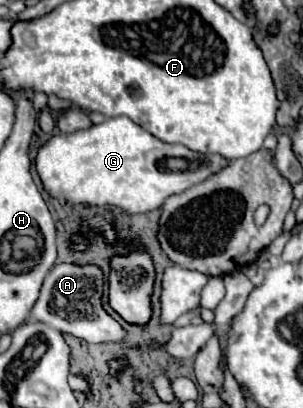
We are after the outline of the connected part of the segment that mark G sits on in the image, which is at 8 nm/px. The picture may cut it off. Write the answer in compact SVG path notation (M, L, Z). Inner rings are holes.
M124 116L106 118L72 134L54 134L38 148L34 160L34 168L50 196L72 206L114 208L126 216L160 208L168 196L202 182L218 172L222 164L220 156L202 156L180 144L164 144ZM168 158L182 158L186 168L164 164Z

